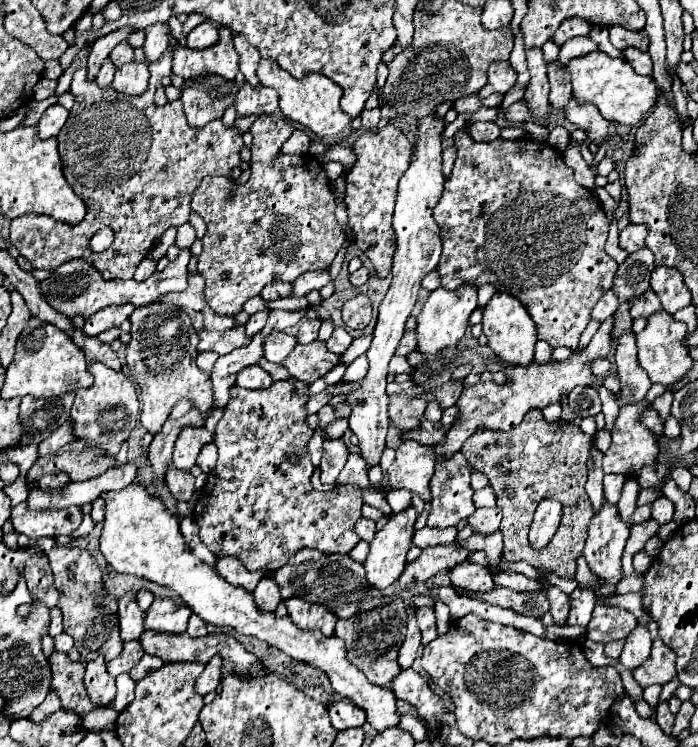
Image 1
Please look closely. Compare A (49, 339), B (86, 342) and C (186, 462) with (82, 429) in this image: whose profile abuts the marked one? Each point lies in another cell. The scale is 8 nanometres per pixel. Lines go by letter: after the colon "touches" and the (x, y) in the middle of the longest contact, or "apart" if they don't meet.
A: touches (92, 379)
B: touches (105, 365)
C: apart

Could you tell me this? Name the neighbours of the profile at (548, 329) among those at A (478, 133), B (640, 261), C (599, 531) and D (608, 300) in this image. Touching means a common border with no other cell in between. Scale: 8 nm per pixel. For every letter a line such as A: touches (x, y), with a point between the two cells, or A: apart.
A: touches (477, 140)
B: touches (613, 276)
C: apart
D: touches (597, 302)

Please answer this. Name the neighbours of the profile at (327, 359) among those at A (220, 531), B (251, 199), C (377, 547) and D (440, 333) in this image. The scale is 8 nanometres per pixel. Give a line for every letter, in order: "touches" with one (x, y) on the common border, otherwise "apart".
A: touches (300, 380)
B: apart
C: apart
D: apart

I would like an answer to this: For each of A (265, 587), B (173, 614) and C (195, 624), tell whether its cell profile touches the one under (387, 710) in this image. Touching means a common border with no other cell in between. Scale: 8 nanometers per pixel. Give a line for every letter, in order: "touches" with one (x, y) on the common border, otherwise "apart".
A: touches (257, 606)
B: touches (189, 607)
C: touches (199, 617)

